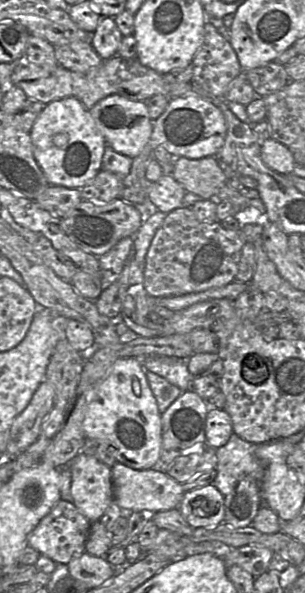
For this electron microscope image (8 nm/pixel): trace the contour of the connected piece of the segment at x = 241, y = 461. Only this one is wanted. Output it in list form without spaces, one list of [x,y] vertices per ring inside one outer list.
[[[233,433],[230,436],[230,439],[226,445],[216,449],[217,460],[218,460],[217,477],[214,480],[213,485],[224,496],[229,495],[234,490],[236,484],[246,476],[251,476],[251,477],[255,478],[257,480],[257,482],[260,483],[260,490],[261,490],[261,482],[264,477],[264,468],[263,468],[263,464],[255,456],[256,446],[257,446],[257,444],[250,443],[250,442],[240,438],[237,434]]]

